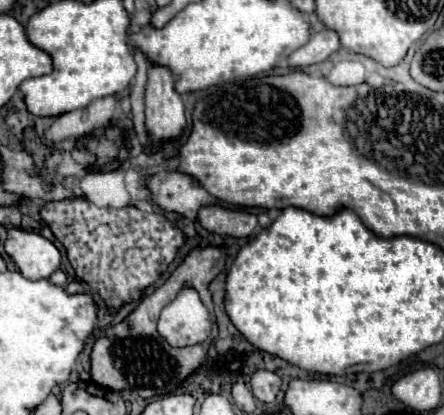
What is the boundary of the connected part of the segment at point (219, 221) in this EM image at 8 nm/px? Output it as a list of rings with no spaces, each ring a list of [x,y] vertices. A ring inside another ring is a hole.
[[[202,207],[198,213],[198,221],[204,229],[218,235],[228,235],[234,239],[246,239],[256,233],[258,219],[246,211],[232,211],[224,207]]]

